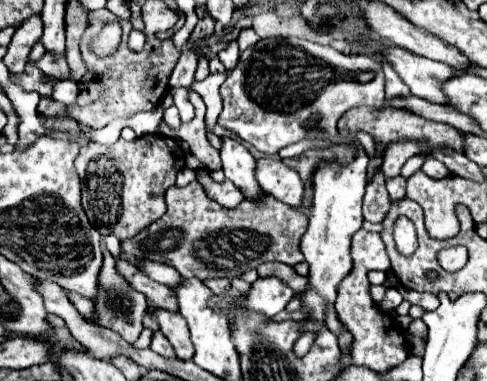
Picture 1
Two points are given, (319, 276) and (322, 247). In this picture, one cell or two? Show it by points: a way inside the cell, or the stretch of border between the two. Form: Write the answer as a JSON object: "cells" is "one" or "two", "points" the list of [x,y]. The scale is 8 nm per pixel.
{"cells":"one","points":[[327,257]]}

